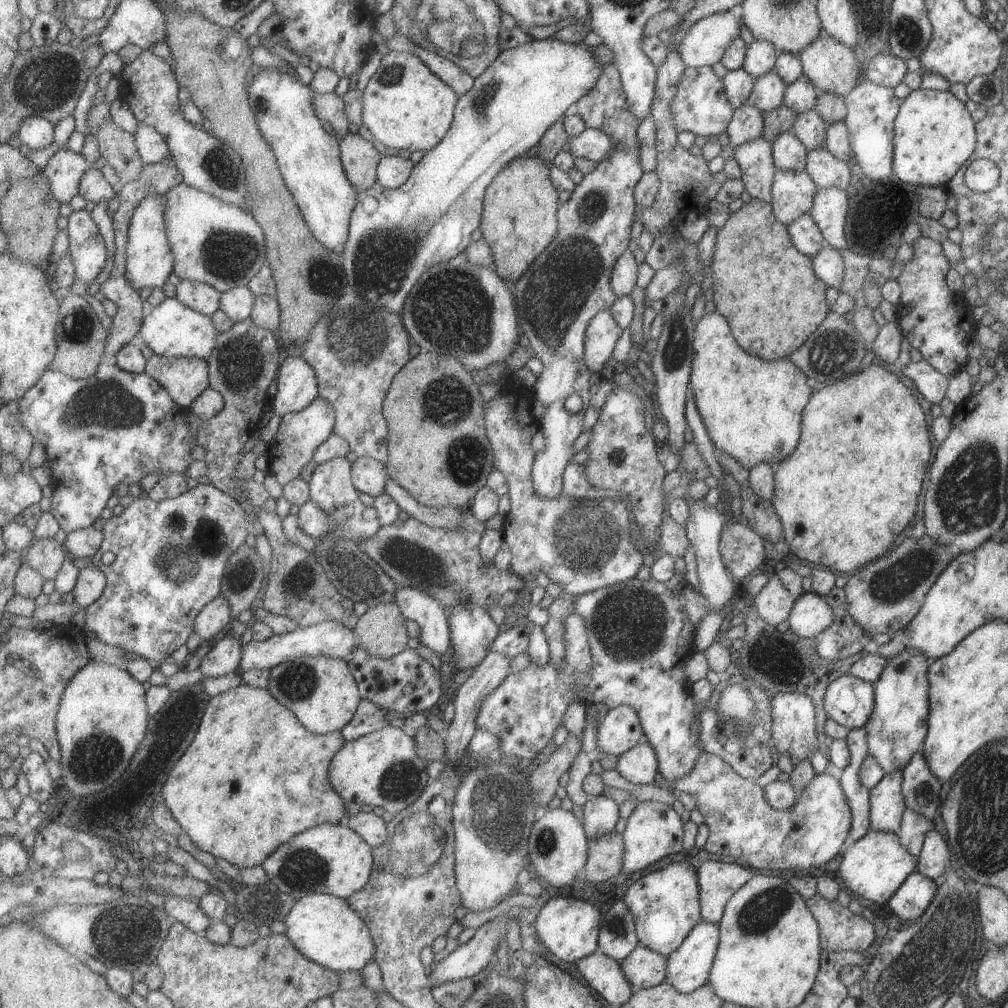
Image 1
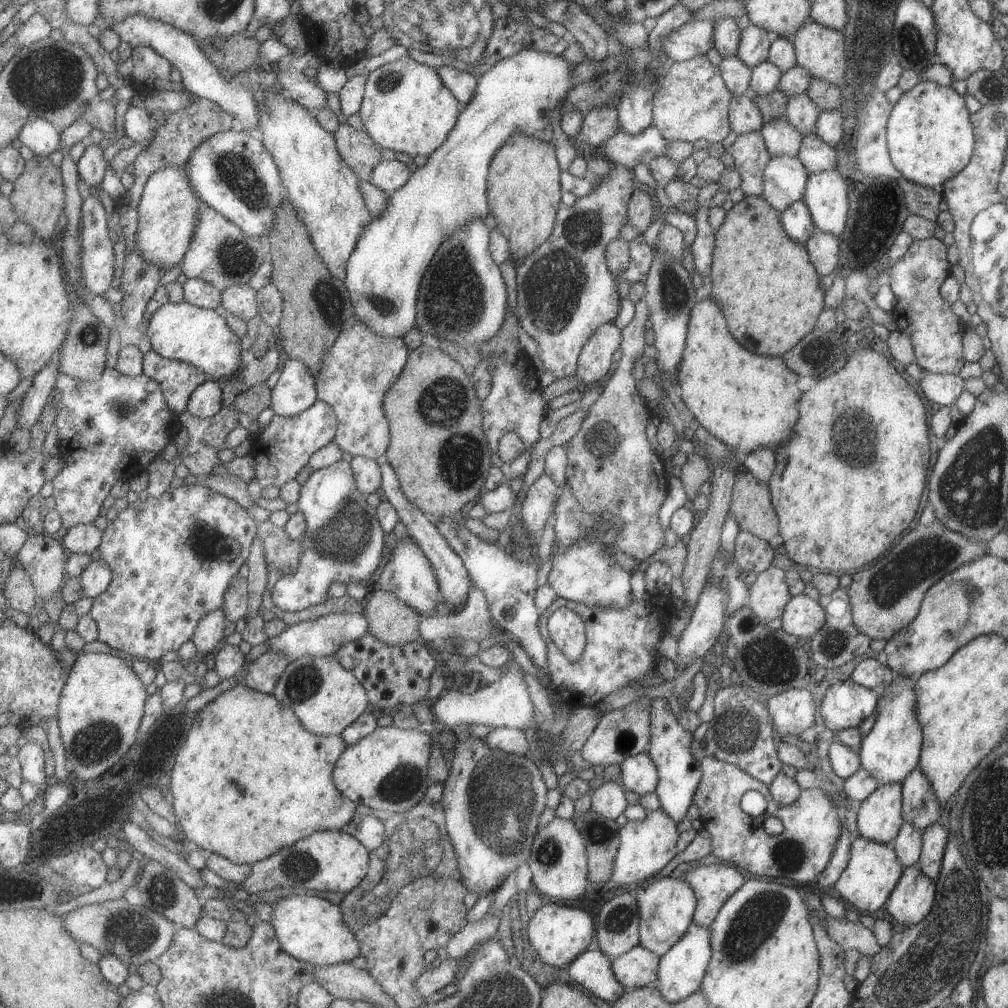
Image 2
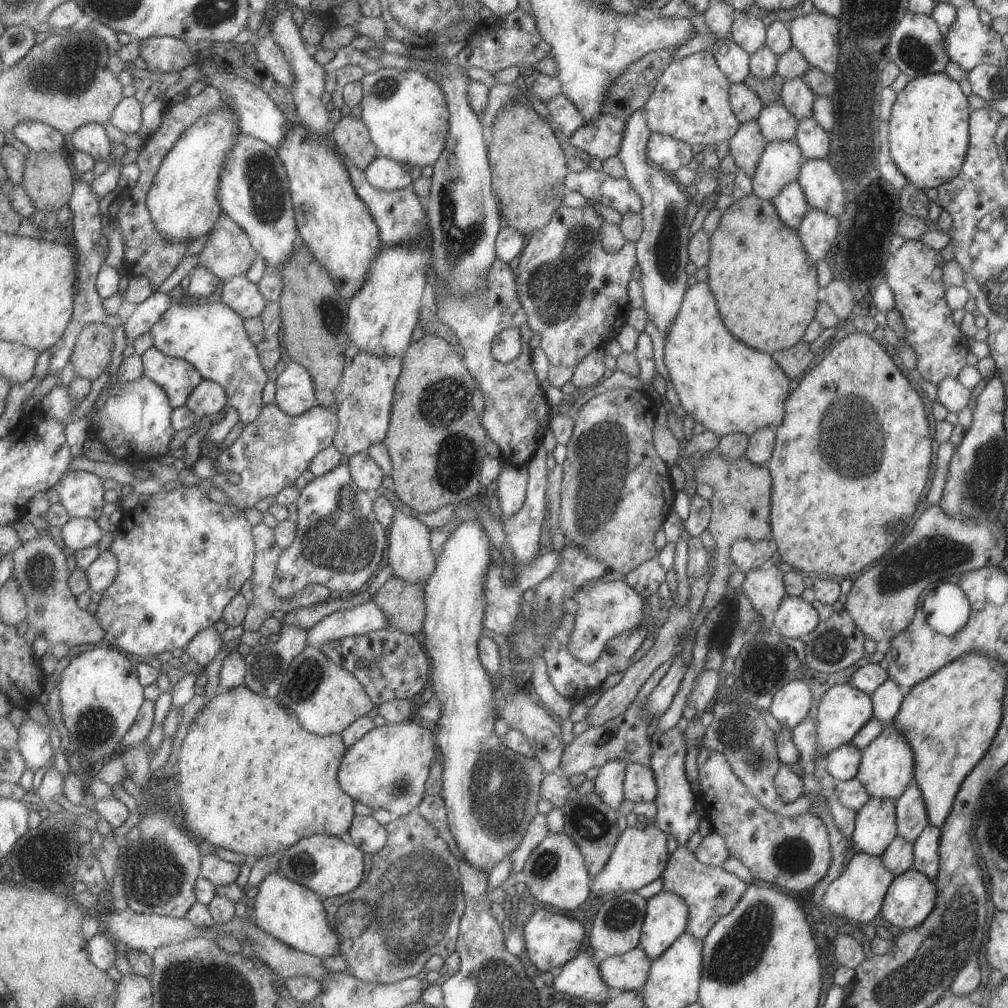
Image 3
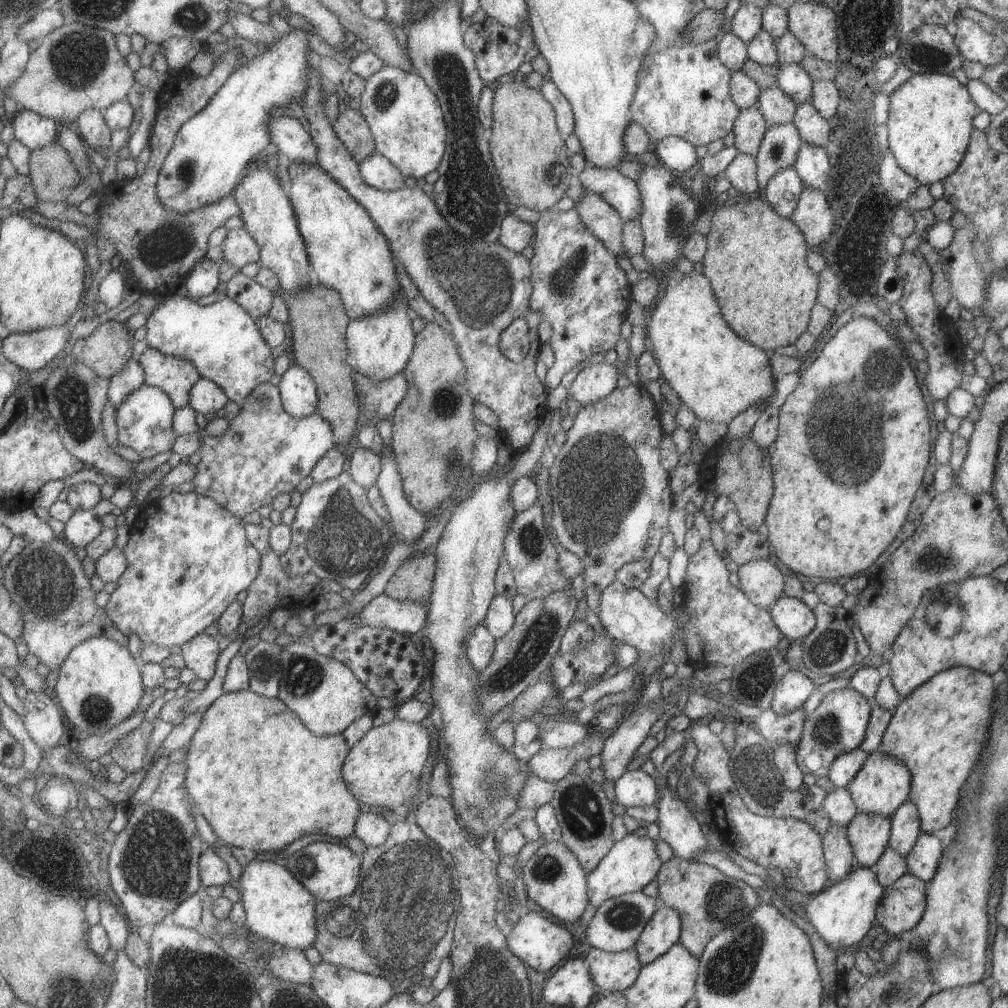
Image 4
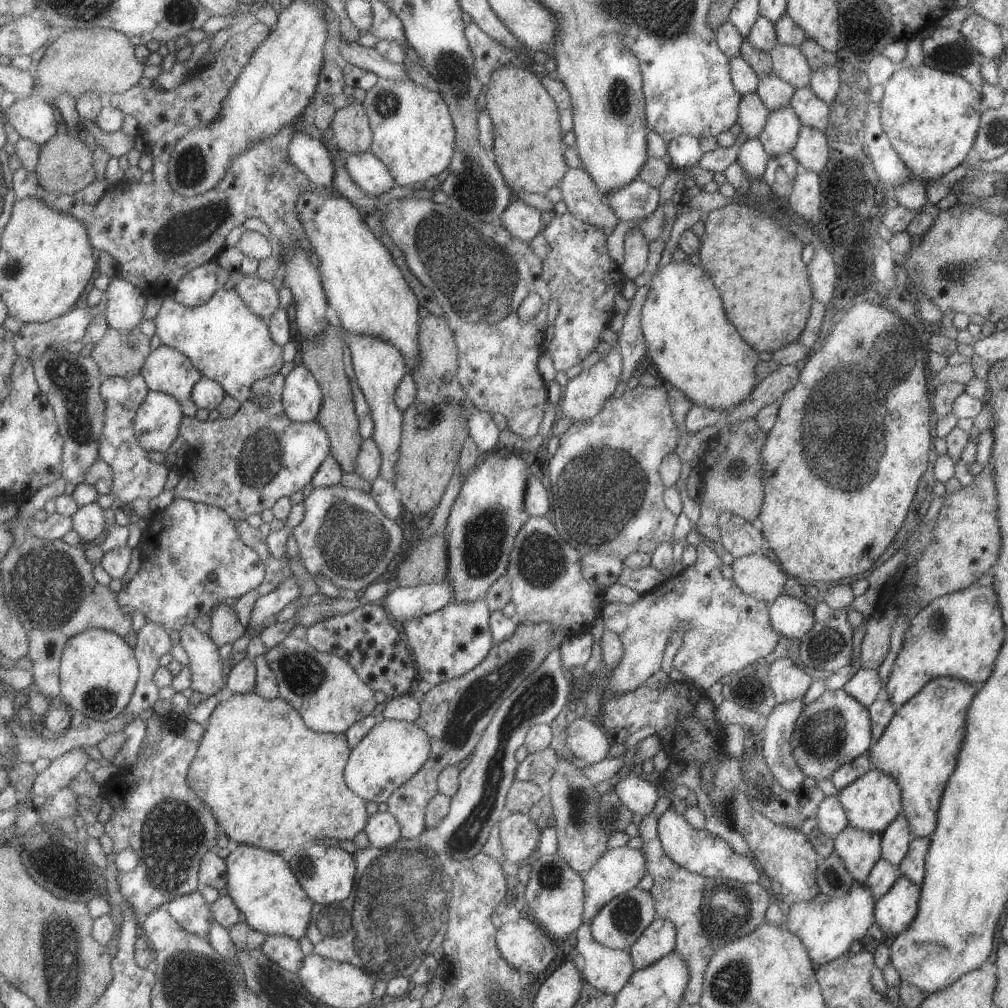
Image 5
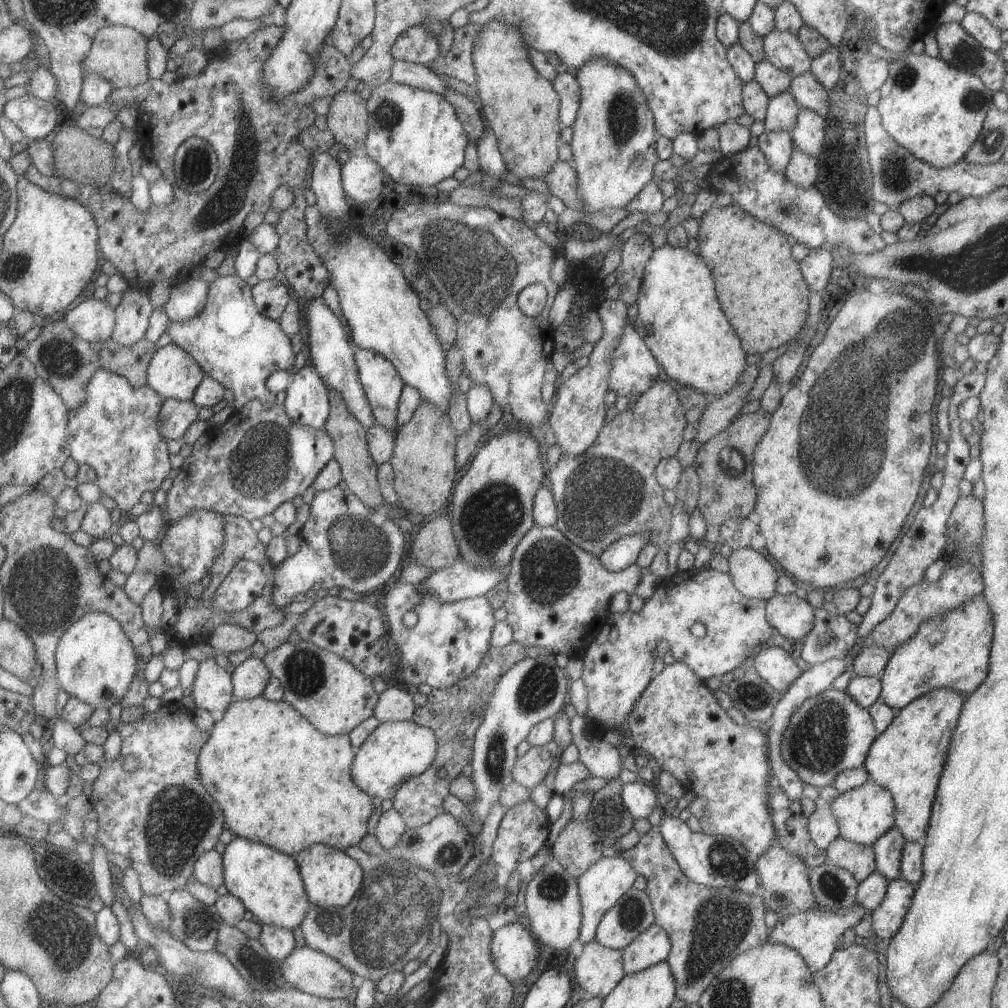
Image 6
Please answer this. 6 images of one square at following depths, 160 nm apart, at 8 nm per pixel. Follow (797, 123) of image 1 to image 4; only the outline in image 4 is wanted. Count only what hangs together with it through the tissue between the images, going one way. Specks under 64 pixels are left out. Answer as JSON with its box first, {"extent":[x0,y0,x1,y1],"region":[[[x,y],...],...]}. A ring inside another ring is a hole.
{"extent":[776,64,812,104],"region":[[[777,64],[778,74],[776,85],[783,90],[797,104],[812,100],[811,78],[799,64]]]}

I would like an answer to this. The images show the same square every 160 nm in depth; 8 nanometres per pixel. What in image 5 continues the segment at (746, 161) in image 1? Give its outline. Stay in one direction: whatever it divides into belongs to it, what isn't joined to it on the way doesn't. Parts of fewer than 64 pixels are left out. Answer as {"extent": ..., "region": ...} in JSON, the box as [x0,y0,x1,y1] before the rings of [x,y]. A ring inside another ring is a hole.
{"extent":[736,92,769,139],"region":[[[755,92],[741,96],[736,123],[739,124],[741,132],[745,134],[747,139],[757,138],[763,126],[765,126],[769,112],[759,96],[755,95]]]}

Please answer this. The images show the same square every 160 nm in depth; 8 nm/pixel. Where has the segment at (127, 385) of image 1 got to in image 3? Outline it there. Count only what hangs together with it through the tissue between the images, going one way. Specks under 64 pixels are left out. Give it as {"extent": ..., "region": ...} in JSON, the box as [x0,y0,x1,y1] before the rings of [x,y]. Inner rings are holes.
{"extent":[54,375,176,519],"region":[[[146,375],[133,382],[119,382],[106,386],[95,401],[92,411],[87,417],[89,438],[98,439],[114,455],[117,461],[125,460],[136,465],[158,460],[160,457],[171,453],[171,440],[176,433],[173,426],[172,414],[174,406],[171,405],[170,397],[166,389],[150,380]],[[78,470],[65,472],[54,491],[71,517],[99,519],[103,516],[105,502],[105,486],[103,478],[95,474]]]}

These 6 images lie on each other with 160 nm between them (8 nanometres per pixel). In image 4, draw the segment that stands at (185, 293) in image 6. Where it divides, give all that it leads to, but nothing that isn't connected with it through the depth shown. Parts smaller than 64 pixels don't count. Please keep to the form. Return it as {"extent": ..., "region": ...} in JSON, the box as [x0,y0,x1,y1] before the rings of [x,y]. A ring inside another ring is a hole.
{"extent":[185,258,221,300],"region":[[[209,258],[195,264],[185,282],[188,296],[197,300],[217,291],[217,286],[221,283],[219,282],[219,272],[221,272],[220,264],[209,260]]]}

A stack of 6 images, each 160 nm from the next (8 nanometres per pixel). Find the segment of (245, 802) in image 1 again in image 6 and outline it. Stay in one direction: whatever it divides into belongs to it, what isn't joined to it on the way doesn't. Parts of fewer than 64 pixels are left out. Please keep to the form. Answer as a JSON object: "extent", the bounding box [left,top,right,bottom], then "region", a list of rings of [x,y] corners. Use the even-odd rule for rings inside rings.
{"extent":[199,695,373,857],"region":[[[264,695],[257,696],[253,699],[243,699],[231,704],[231,708],[227,710],[221,721],[214,724],[211,738],[207,740],[205,747],[201,752],[199,760],[199,772],[201,772],[201,780],[207,788],[207,792],[211,796],[215,796],[215,800],[221,804],[226,817],[226,828],[234,833],[236,837],[248,838],[255,843],[264,843],[267,846],[285,852],[290,856],[296,857],[303,850],[312,848],[317,844],[327,844],[331,847],[342,849],[351,846],[359,846],[359,842],[367,833],[369,826],[369,818],[373,816],[373,796],[365,792],[353,780],[353,764],[357,758],[357,750],[352,744],[348,735],[327,735],[320,732],[307,718],[303,718],[293,704],[288,701],[269,701]]]}

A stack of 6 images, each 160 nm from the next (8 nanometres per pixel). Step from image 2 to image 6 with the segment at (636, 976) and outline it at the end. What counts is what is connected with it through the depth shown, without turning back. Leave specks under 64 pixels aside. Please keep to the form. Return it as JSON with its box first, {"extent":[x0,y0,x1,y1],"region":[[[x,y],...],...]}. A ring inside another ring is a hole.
{"extent":[573,940,623,998],"region":[[[595,940],[583,945],[581,956],[573,959],[575,982],[586,997],[605,998],[623,979],[621,951],[600,946]]]}

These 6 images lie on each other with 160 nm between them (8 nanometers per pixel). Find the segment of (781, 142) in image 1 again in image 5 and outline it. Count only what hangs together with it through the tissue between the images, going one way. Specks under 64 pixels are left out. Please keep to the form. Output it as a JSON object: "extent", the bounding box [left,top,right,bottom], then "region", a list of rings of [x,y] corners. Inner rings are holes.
{"extent":[755,74,795,111],"region":[[[767,74],[767,76],[759,78],[755,88],[755,95],[759,96],[761,102],[771,111],[790,105],[790,99],[795,90],[789,82],[781,80],[774,74]]]}

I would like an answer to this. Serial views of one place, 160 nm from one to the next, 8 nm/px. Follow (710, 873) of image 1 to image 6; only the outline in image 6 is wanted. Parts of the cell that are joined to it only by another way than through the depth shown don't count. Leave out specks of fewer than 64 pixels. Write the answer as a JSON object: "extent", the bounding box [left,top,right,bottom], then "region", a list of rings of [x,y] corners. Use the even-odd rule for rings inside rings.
{"extent":[618,827,767,1003],"region":[[[655,827],[649,828],[635,846],[618,855],[629,862],[637,876],[645,878],[647,887],[644,892],[651,904],[654,925],[663,928],[669,936],[671,951],[665,964],[669,966],[675,982],[676,1003],[697,1003],[713,976],[719,974],[735,956],[767,941],[766,906],[760,895],[749,896],[731,888],[694,884],[680,871]]]}

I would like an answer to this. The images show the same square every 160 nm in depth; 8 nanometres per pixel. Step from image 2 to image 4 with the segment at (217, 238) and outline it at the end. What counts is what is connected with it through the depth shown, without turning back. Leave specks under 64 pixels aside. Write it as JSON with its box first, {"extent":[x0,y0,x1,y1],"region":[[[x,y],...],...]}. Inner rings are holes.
{"extent":[222,227,261,269],"region":[[[246,227],[230,230],[222,244],[223,260],[239,269],[251,263],[260,263],[261,246]]]}

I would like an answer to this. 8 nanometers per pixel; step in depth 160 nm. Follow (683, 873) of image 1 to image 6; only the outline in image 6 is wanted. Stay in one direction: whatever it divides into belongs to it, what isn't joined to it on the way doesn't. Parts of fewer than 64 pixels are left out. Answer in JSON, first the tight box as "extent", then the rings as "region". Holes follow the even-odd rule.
{"extent":[621,925,671,974],"region":[[[652,925],[621,950],[623,972],[633,974],[667,959],[671,946],[663,928]]]}

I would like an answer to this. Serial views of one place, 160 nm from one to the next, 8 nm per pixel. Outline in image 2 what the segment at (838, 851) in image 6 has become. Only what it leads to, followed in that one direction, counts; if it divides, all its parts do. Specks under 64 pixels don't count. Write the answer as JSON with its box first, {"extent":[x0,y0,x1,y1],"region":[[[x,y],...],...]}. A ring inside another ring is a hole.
{"extent":[856,783,902,844],"region":[[[887,783],[864,798],[856,812],[858,834],[875,842],[891,844],[902,820],[901,783]]]}

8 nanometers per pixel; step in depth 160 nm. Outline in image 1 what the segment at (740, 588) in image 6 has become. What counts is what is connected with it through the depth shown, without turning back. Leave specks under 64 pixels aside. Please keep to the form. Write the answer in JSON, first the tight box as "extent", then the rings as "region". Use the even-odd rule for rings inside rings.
{"extent":[754,575,794,626],"region":[[[773,575],[754,596],[754,605],[757,614],[771,626],[787,620],[794,596],[781,584],[781,581]]]}

